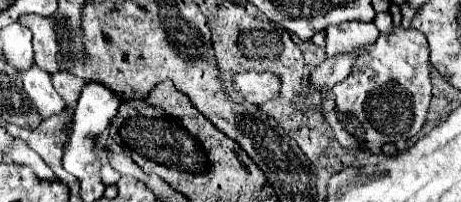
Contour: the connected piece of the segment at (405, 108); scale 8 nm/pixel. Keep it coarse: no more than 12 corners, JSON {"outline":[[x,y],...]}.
{"outline":[[394,27],[332,89],[372,147],[416,137],[426,37]]}

